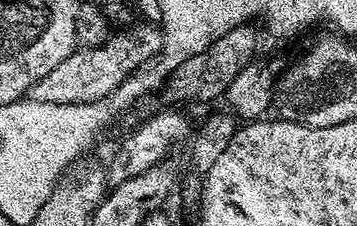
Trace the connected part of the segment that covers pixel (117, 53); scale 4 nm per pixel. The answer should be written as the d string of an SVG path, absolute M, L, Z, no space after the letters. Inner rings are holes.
M134 23L125 31L114 31L100 46L82 47L60 67L48 71L44 79L36 79L28 92L29 100L36 103L56 103L57 105L75 105L76 103L92 103L101 97L109 97L114 90L123 83L136 70L152 60L162 52L162 31L157 24L138 25ZM127 32L127 33L126 33Z

